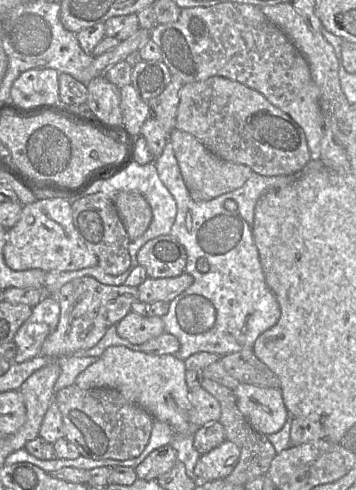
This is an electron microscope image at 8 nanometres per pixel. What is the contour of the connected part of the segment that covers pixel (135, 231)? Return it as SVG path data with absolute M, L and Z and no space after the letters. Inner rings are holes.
M121 191L113 198L114 206L131 240L149 228L153 213L147 200L138 192Z

